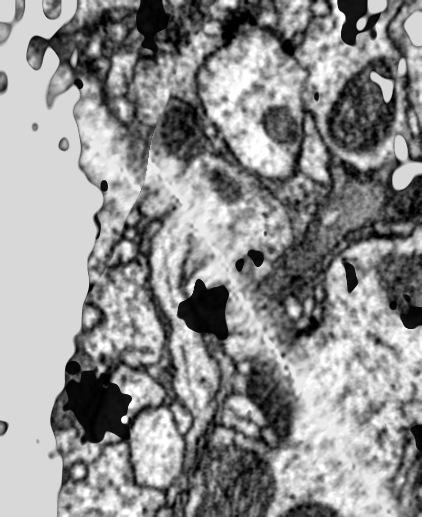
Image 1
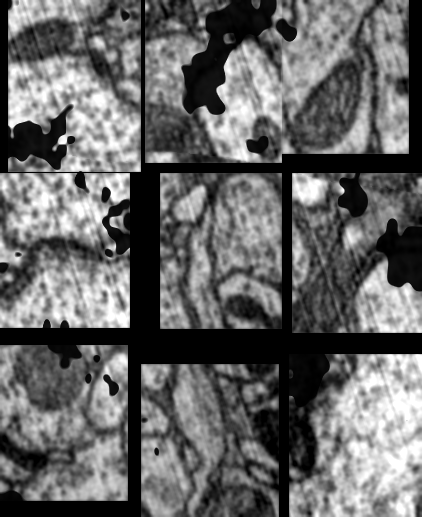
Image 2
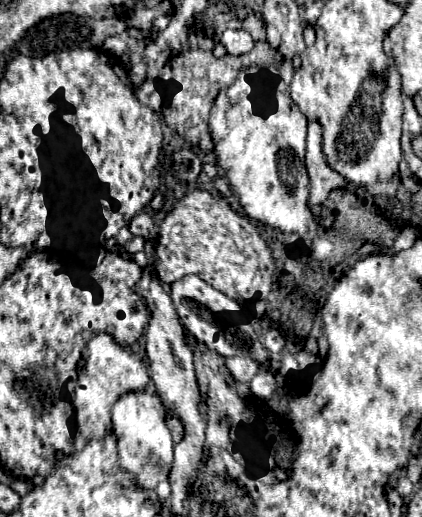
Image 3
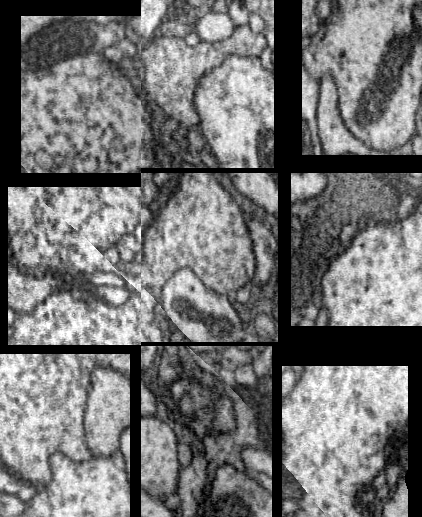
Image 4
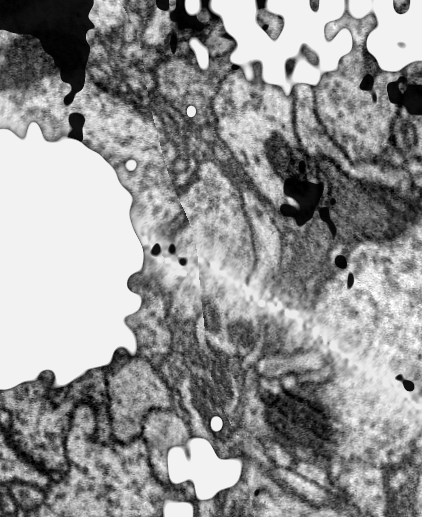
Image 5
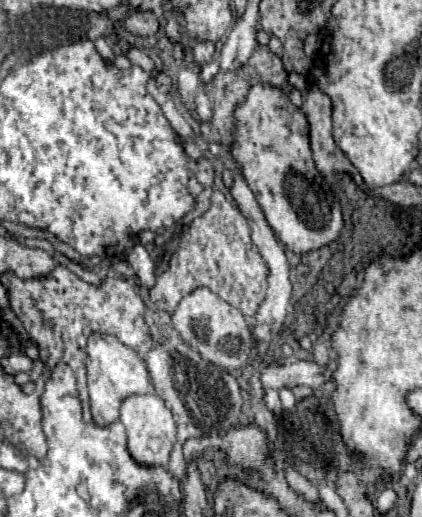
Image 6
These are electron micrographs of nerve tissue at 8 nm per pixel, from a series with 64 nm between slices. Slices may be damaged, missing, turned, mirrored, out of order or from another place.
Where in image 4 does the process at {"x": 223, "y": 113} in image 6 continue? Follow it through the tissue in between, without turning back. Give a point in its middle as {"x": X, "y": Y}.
{"x": 173, "y": 72}

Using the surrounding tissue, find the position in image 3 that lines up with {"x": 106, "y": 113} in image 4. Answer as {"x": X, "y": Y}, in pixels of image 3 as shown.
{"x": 102, "y": 108}

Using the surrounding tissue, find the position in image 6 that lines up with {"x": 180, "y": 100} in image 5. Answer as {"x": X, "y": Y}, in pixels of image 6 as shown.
{"x": 192, "y": 110}

